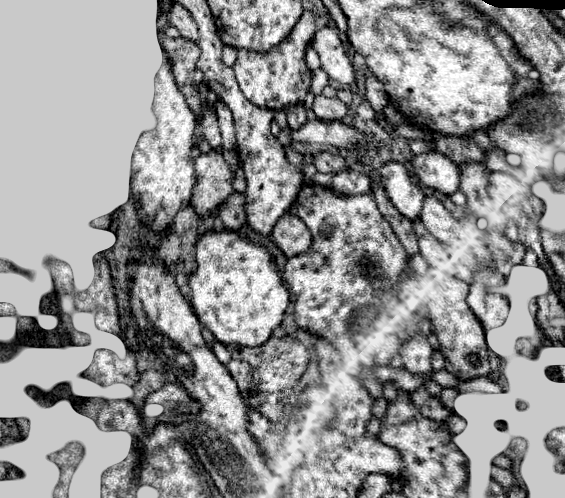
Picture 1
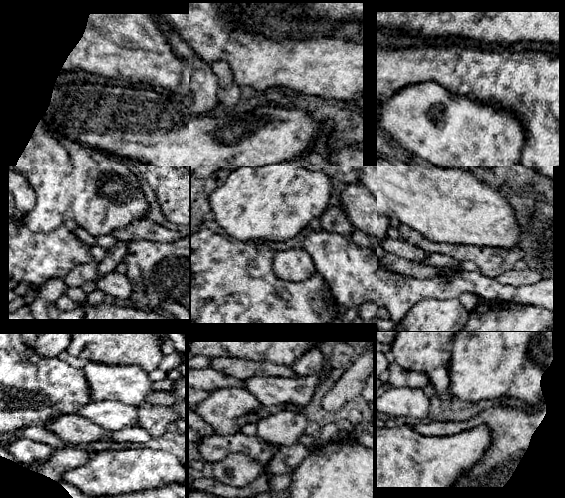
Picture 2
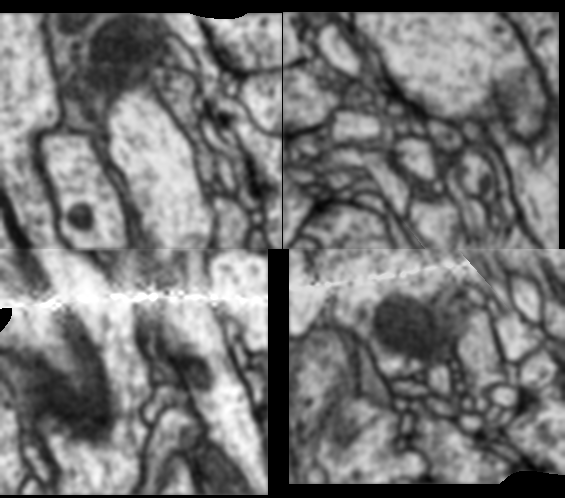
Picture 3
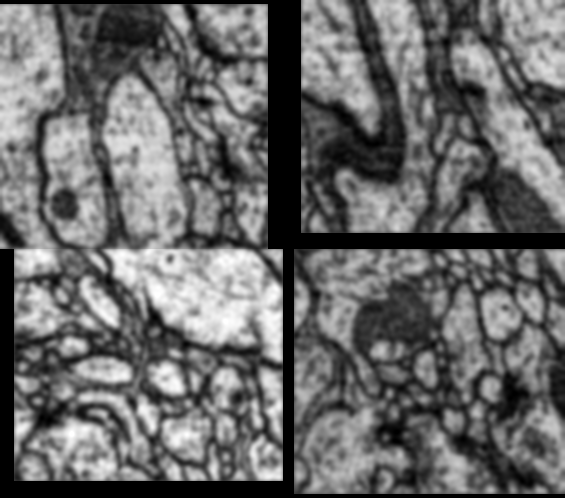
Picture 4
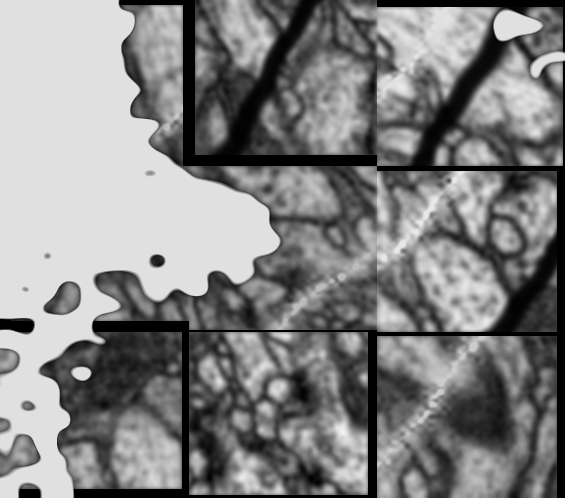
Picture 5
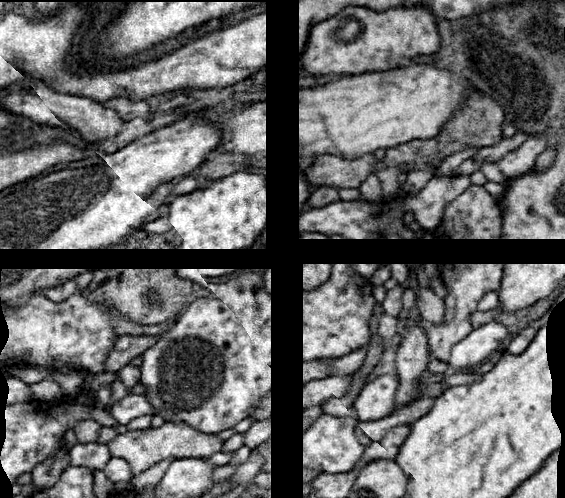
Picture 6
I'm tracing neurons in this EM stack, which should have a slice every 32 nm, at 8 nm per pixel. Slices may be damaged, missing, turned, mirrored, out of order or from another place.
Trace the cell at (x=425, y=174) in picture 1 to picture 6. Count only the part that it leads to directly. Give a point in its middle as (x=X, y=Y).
(x=376, y=400)

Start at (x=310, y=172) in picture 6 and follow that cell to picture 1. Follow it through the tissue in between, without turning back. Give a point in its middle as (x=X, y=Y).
(x=214, y=183)

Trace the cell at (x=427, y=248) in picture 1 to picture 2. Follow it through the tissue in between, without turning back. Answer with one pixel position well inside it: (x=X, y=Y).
(x=206, y=379)

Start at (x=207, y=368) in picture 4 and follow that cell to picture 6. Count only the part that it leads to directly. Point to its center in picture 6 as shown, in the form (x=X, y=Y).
(x=391, y=443)

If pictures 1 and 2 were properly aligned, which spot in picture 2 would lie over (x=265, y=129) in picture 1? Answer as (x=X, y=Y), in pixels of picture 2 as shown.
(x=386, y=305)

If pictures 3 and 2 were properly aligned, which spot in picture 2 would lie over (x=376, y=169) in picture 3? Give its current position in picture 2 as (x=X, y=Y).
(x=296, y=385)

